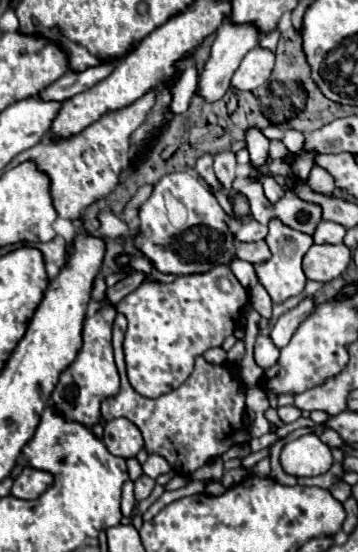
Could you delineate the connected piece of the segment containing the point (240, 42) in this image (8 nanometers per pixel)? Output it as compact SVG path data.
M230 20L228 22L222 22L218 26L218 32L216 32L216 40L210 48L210 56L198 76L198 88L196 88L196 94L204 100L204 102L216 102L220 100L226 90L230 88L230 78L234 74L234 70L238 68L240 60L246 56L246 52L250 52L254 46L258 44L258 30L254 26L236 26L232 24Z

